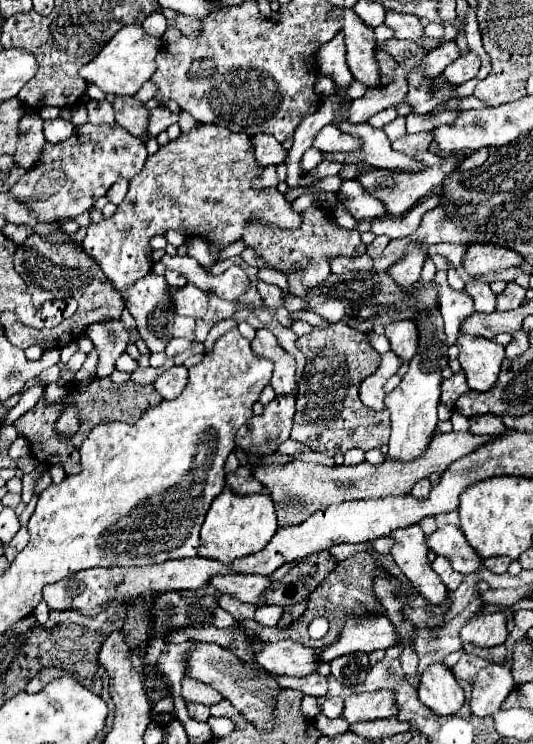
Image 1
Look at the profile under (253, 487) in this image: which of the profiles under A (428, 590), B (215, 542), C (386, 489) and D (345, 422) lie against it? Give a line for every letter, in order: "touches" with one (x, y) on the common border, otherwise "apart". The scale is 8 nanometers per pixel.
A: apart
B: touches (240, 493)
C: touches (255, 477)
D: apart

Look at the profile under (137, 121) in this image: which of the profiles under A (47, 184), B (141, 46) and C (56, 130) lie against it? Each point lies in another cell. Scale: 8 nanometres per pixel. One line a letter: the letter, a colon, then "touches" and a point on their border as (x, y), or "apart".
A: touches (131, 134)
B: touches (124, 95)
C: apart

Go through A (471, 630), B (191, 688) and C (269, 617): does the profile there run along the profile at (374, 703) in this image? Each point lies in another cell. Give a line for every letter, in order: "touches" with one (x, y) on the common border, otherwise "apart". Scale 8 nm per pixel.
A: apart
B: apart
C: apart

